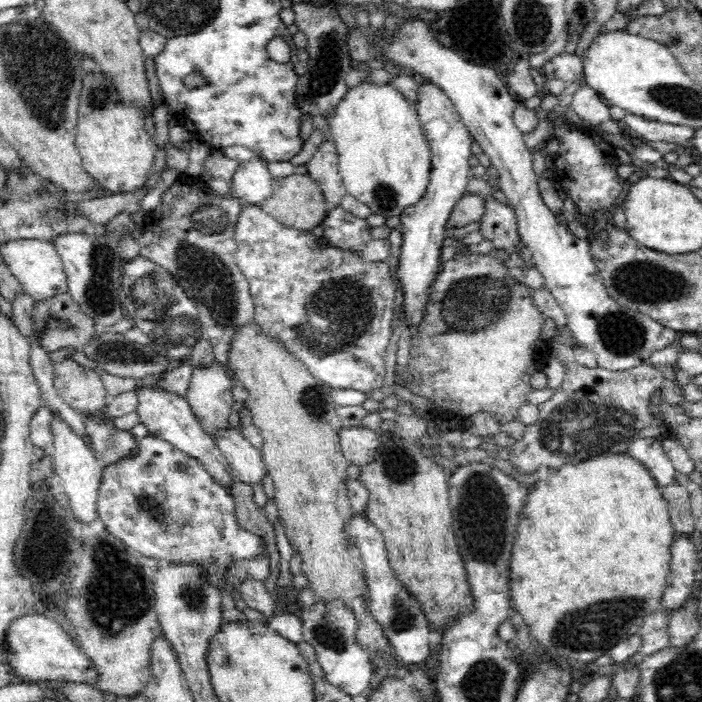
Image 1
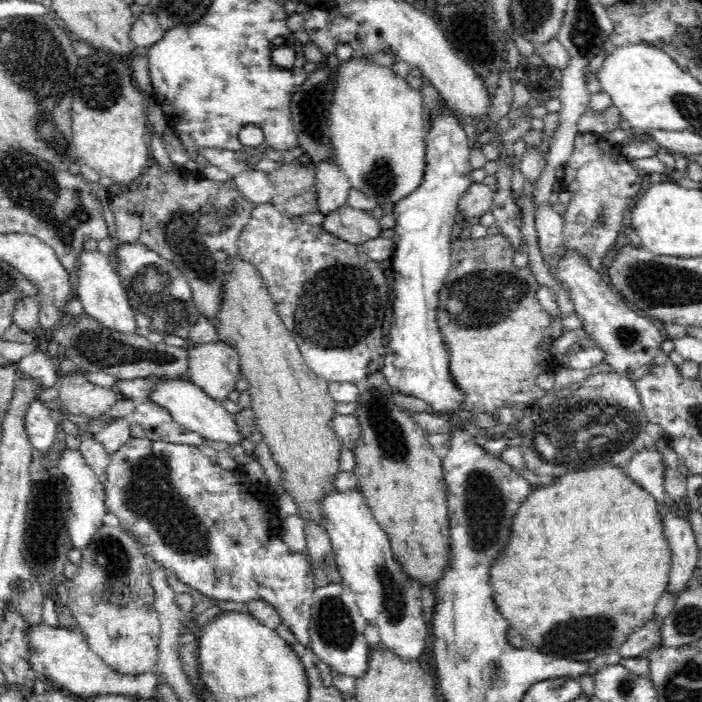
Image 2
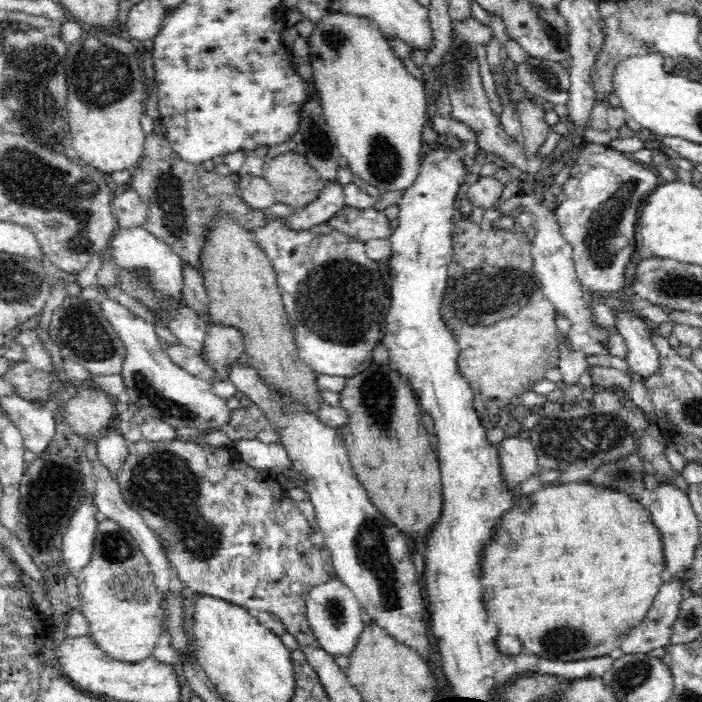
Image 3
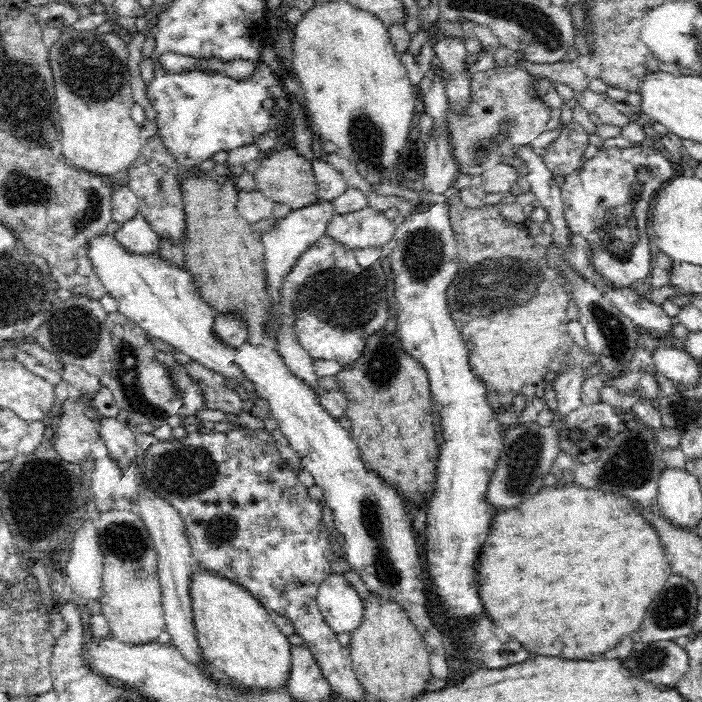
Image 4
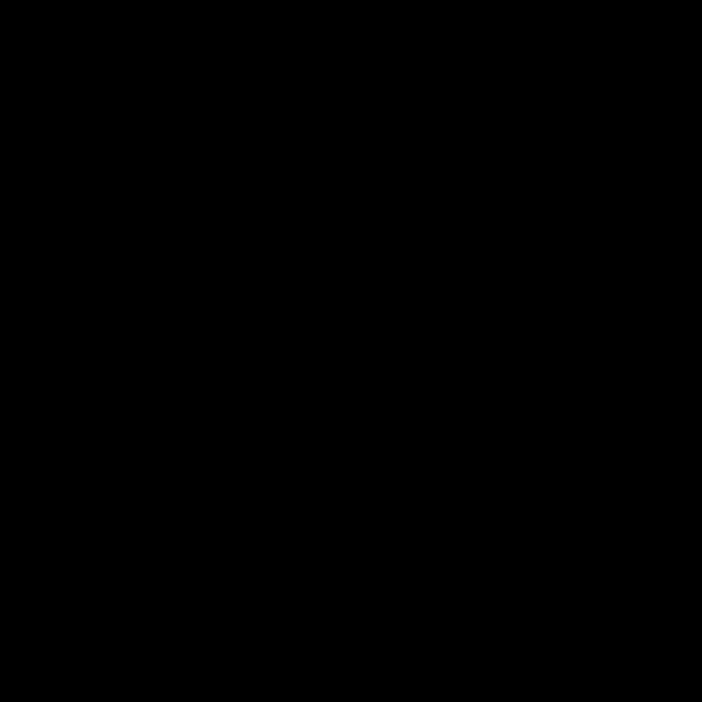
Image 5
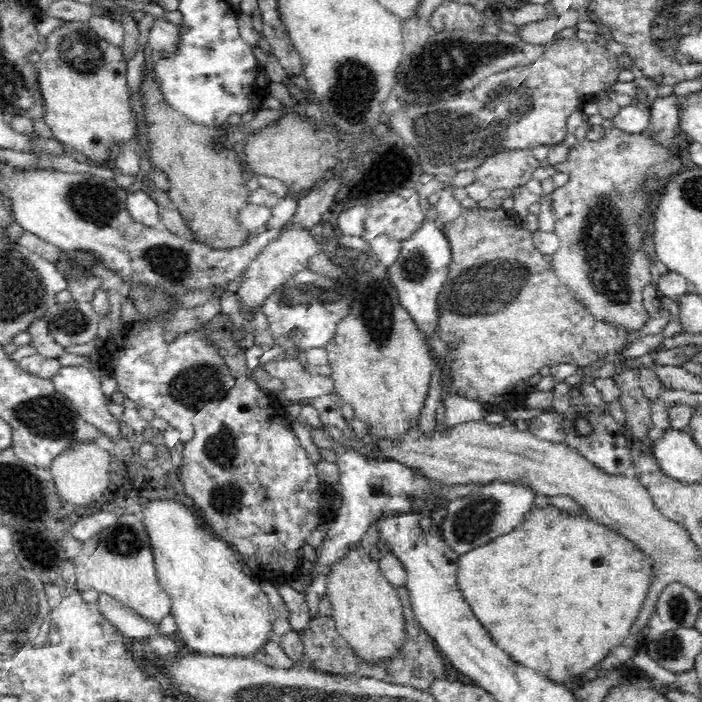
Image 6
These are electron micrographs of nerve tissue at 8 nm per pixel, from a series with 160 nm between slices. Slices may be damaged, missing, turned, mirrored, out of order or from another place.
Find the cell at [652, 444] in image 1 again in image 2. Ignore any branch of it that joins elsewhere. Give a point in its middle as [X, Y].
[647, 468]

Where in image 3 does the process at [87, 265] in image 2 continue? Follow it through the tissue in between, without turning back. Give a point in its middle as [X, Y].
[161, 390]

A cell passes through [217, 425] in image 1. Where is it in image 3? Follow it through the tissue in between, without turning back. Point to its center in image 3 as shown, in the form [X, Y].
[224, 345]

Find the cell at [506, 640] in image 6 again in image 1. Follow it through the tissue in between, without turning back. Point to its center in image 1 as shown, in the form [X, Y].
[591, 560]

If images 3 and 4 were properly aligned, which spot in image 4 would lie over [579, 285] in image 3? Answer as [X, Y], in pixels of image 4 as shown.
[586, 279]

